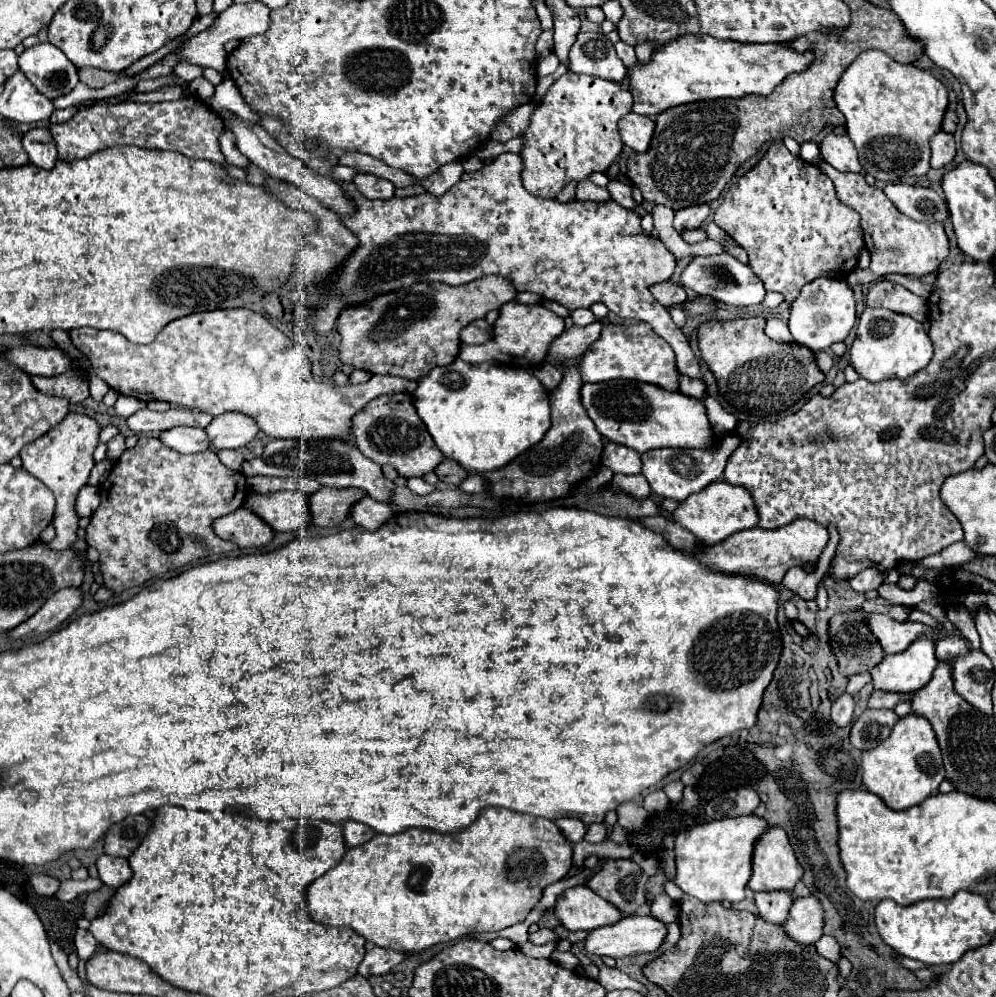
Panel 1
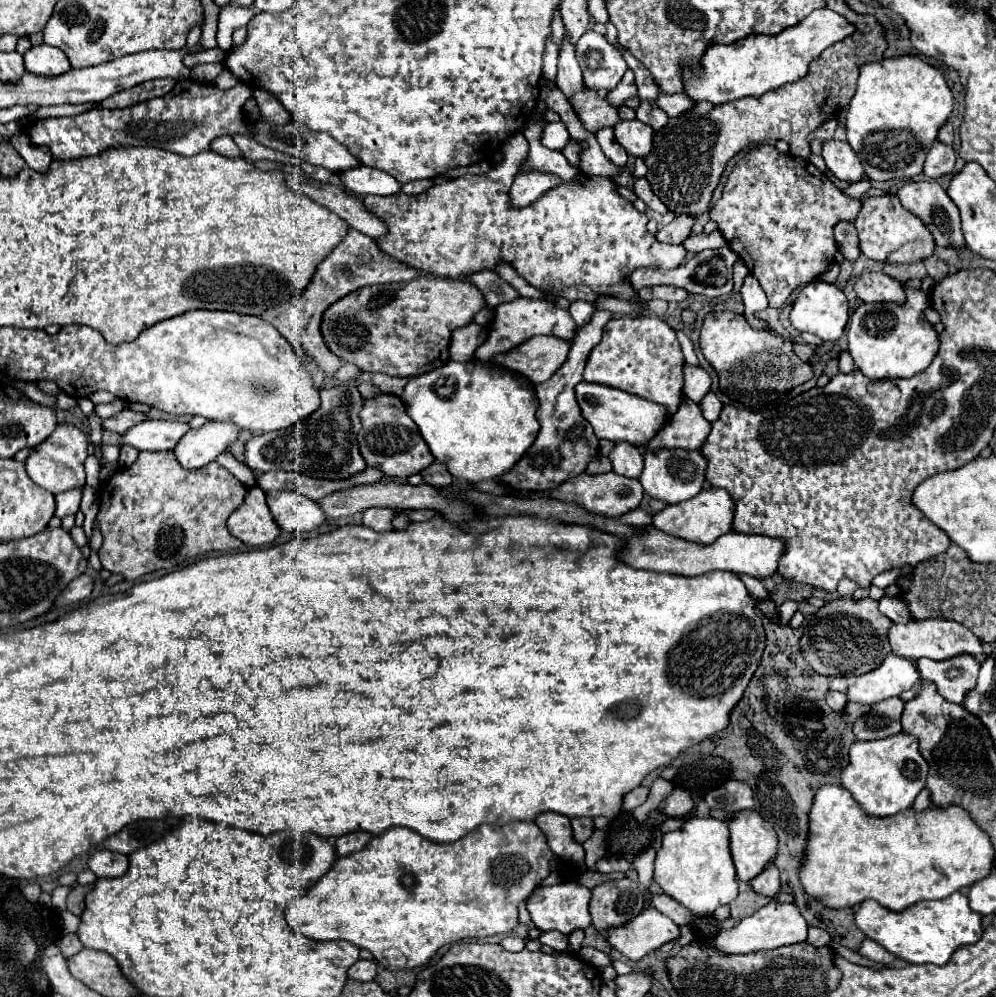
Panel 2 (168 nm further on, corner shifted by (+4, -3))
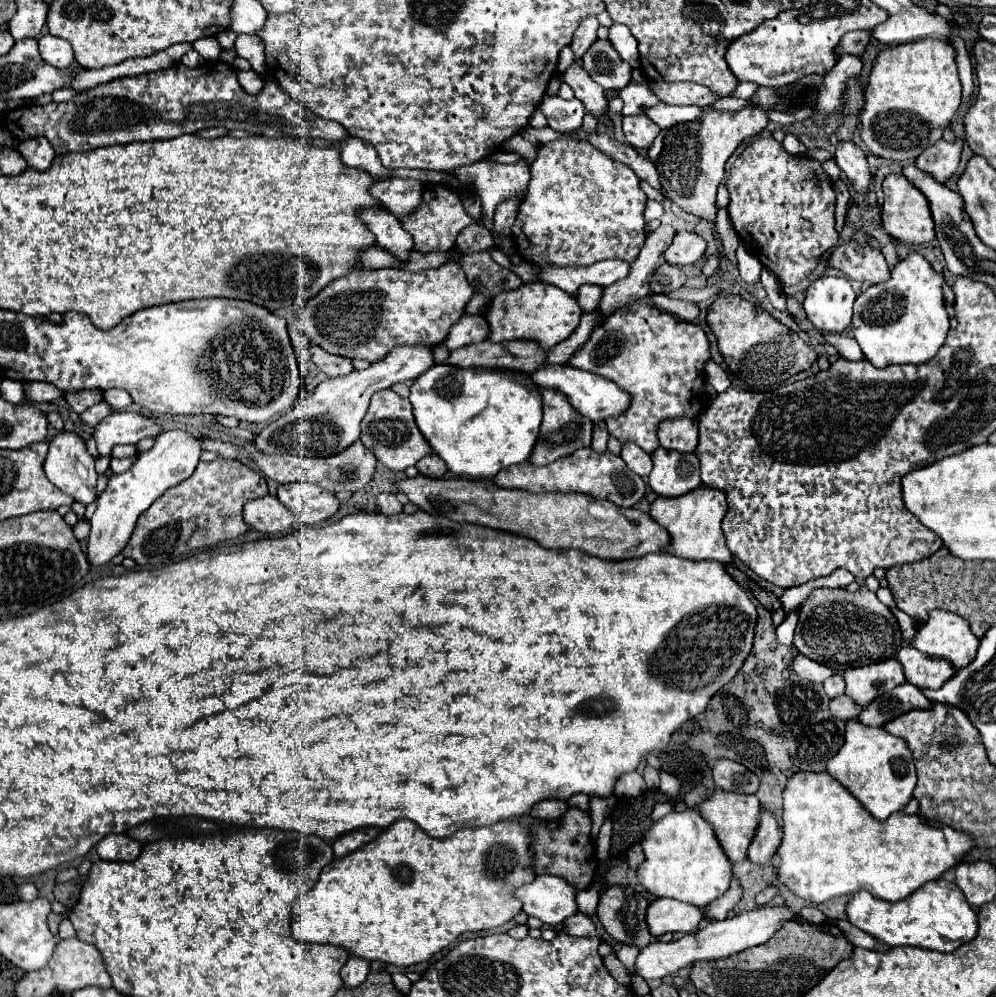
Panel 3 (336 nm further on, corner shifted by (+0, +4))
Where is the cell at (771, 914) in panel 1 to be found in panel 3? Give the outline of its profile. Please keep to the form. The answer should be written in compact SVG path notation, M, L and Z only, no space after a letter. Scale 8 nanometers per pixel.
M762 811L758 833L748 849L748 859L754 865L770 865L770 861L780 845L780 839L782 839L782 833L778 829L776 819L772 817L772 813Z

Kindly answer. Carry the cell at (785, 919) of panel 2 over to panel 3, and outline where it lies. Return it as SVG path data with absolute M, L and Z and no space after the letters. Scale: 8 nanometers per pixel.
M788 905L756 907L752 911L744 911L740 915L734 915L732 919L708 923L704 929L700 929L692 935L684 935L678 941L670 941L670 943L652 941L648 947L644 947L640 951L640 955L636 959L636 965L634 965L634 973L640 975L644 981L662 979L666 975L676 973L680 967L692 965L694 961L720 959L720 957L740 953L744 949L750 949L750 947L756 947L756 945L762 945L762 943L770 941L774 937L774 933L778 933L784 927L786 921L798 921L798 913L794 913Z

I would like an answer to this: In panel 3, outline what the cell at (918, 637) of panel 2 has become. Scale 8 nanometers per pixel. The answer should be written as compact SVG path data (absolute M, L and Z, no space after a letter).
M934 609L930 611L928 621L916 629L910 645L922 653L948 659L952 665L956 665L956 669L962 669L976 657L980 639L976 639L976 635L970 631L964 617Z

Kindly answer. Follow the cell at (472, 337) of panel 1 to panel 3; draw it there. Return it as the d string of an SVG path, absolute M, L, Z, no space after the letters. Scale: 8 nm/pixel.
M464 315L448 333L444 345L454 351L472 343L482 343L484 339L488 339L488 321L484 319L484 315Z

